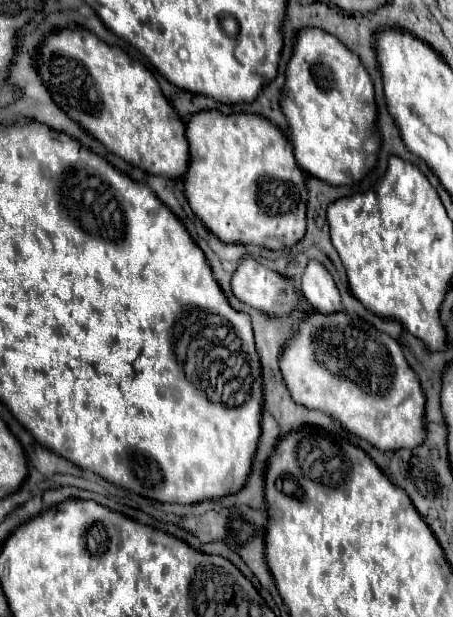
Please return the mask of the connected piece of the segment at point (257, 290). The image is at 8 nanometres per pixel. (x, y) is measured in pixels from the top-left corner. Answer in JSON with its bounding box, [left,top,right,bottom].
[231,259,299,317]

